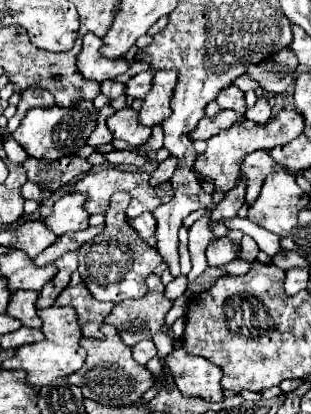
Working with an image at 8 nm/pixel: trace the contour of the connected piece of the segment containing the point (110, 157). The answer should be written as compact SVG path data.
M113 150L113 152L107 152L103 154L105 162L111 164L111 166L119 166L119 164L133 164L133 166L143 166L147 162L147 156L141 156L141 154L135 154L135 152L129 152L129 150Z

